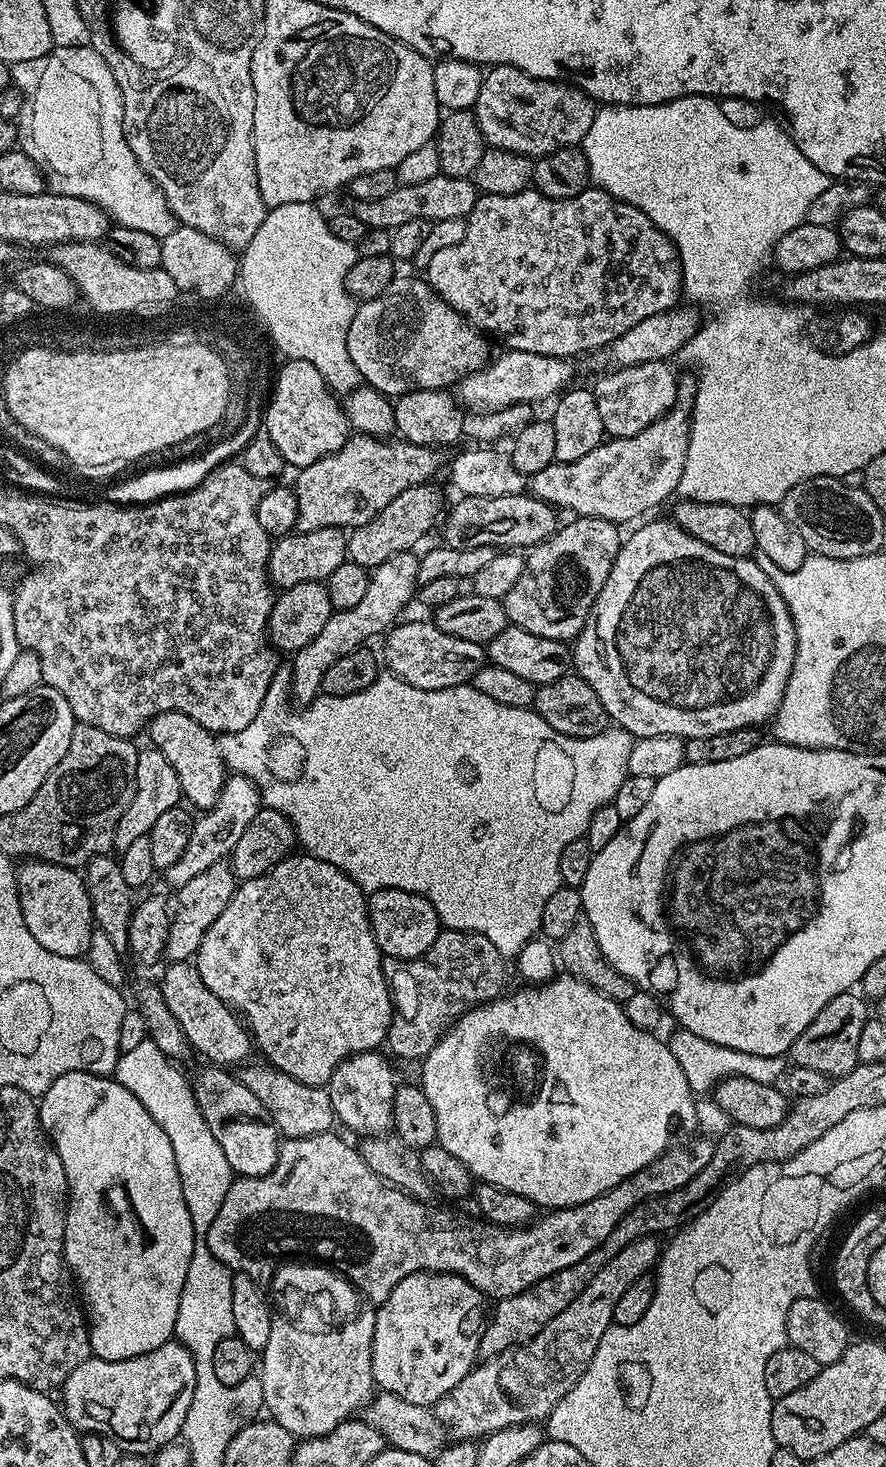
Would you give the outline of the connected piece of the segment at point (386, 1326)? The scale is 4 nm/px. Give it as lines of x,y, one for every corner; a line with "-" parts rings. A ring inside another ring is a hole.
415,1272
402,1278
402,1282
390,1290
384,1303
375,1309
372,1373
376,1388
398,1394
398,1398
406,1398
406,1402
435,1406
477,1363
486,1323
484,1303
484,1293
470,1286
470,1282
461,1276
452,1276
448,1272

